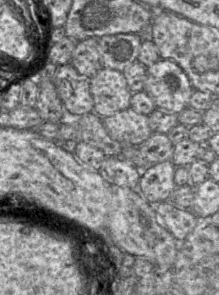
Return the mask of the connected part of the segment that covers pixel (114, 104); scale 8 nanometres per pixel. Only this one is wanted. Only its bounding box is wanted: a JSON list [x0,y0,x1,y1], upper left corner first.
[89,68,132,118]

